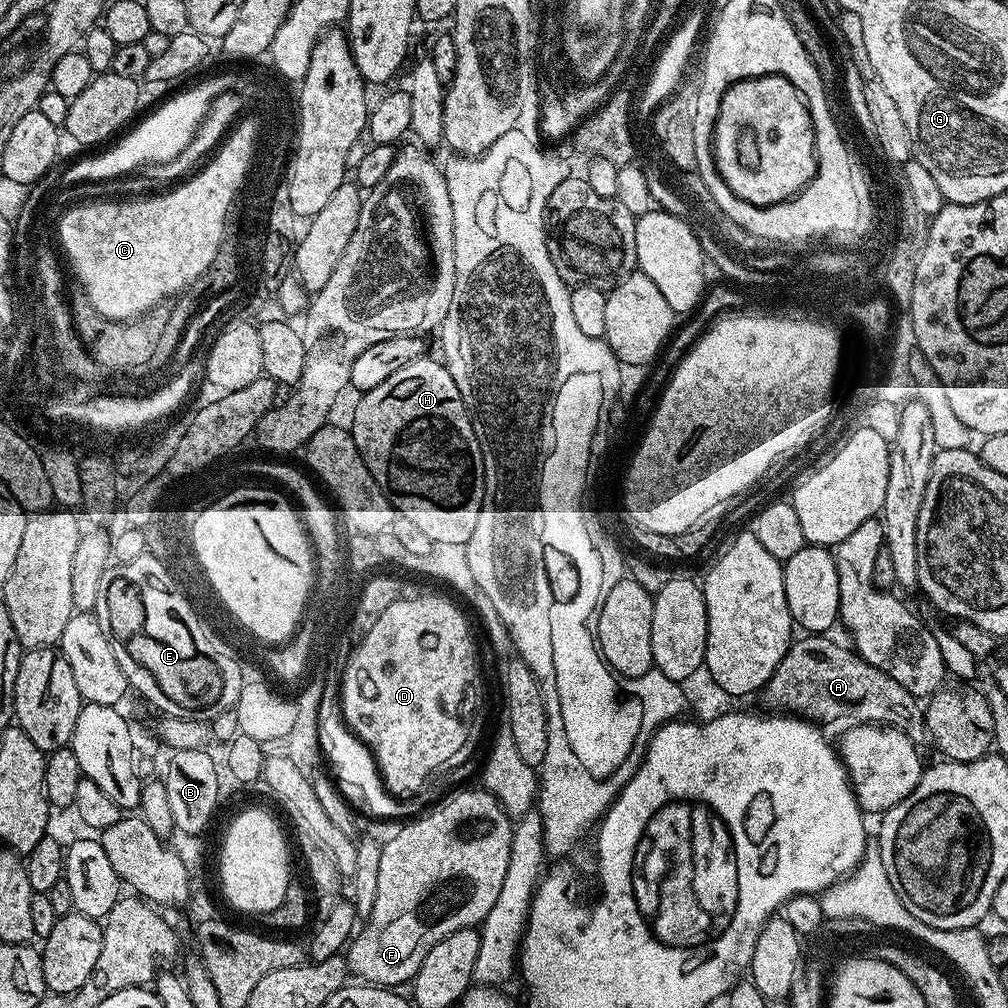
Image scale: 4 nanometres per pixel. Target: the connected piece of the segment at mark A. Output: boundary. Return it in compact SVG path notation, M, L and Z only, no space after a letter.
M804 634L793 639L792 647L762 689L769 709L779 710L813 722L844 720L858 724L882 724L896 728L906 738L920 742L928 736L925 709L906 686L894 682L890 674L870 666L851 647L843 648L824 634Z

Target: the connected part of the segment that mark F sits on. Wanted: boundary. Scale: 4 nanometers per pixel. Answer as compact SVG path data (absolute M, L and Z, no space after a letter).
M483 790L460 792L441 808L425 811L405 824L408 824L405 828L398 829L389 840L383 841L374 910L366 917L368 925L365 928L363 925L353 935L346 948L351 975L372 986L407 985L418 974L422 962L426 962L426 954L430 954L438 942L463 928L481 925L498 901L510 863L513 817Z

